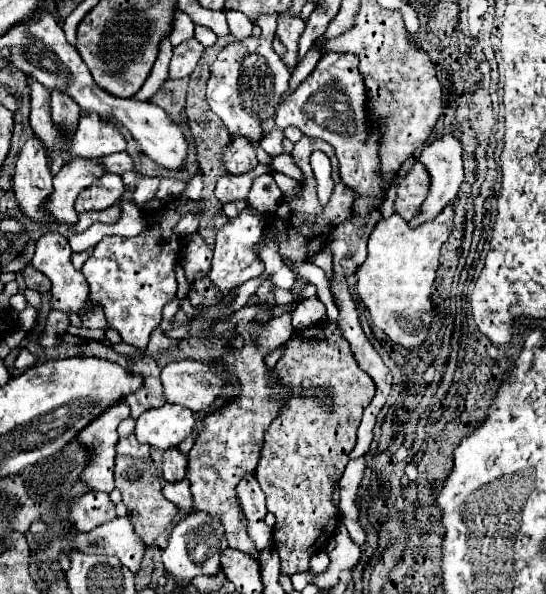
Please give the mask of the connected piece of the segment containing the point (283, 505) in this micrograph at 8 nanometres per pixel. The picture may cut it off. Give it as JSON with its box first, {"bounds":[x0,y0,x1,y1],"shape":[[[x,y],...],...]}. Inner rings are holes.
{"bounds":[255,321,375,575],"shape":[[[331,321],[325,327],[315,325],[303,329],[301,337],[299,333],[295,333],[285,343],[285,353],[275,365],[271,379],[277,389],[285,391],[285,401],[277,417],[265,431],[265,443],[255,477],[263,493],[267,495],[269,513],[277,517],[277,525],[273,527],[273,541],[281,559],[281,575],[293,575],[299,571],[309,571],[309,559],[325,549],[325,543],[335,535],[339,527],[339,509],[333,505],[333,491],[337,487],[337,481],[343,477],[345,465],[349,463],[349,453],[353,451],[353,445],[357,441],[361,415],[371,403],[375,387],[373,379],[369,379],[369,375],[365,375],[365,371],[357,367],[357,361],[349,351],[349,343],[345,343]],[[313,387],[329,389],[335,397],[331,399],[331,405],[327,405],[323,399],[307,399],[307,391],[311,391]]]}

